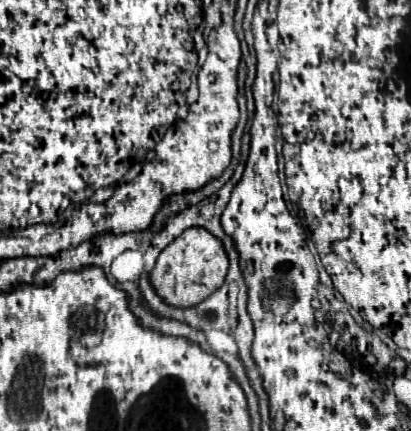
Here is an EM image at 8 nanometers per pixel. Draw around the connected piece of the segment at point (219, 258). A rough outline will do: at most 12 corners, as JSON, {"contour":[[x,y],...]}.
{"contour":[[191,228],[149,274],[165,304],[193,308],[223,284],[229,260]]}

